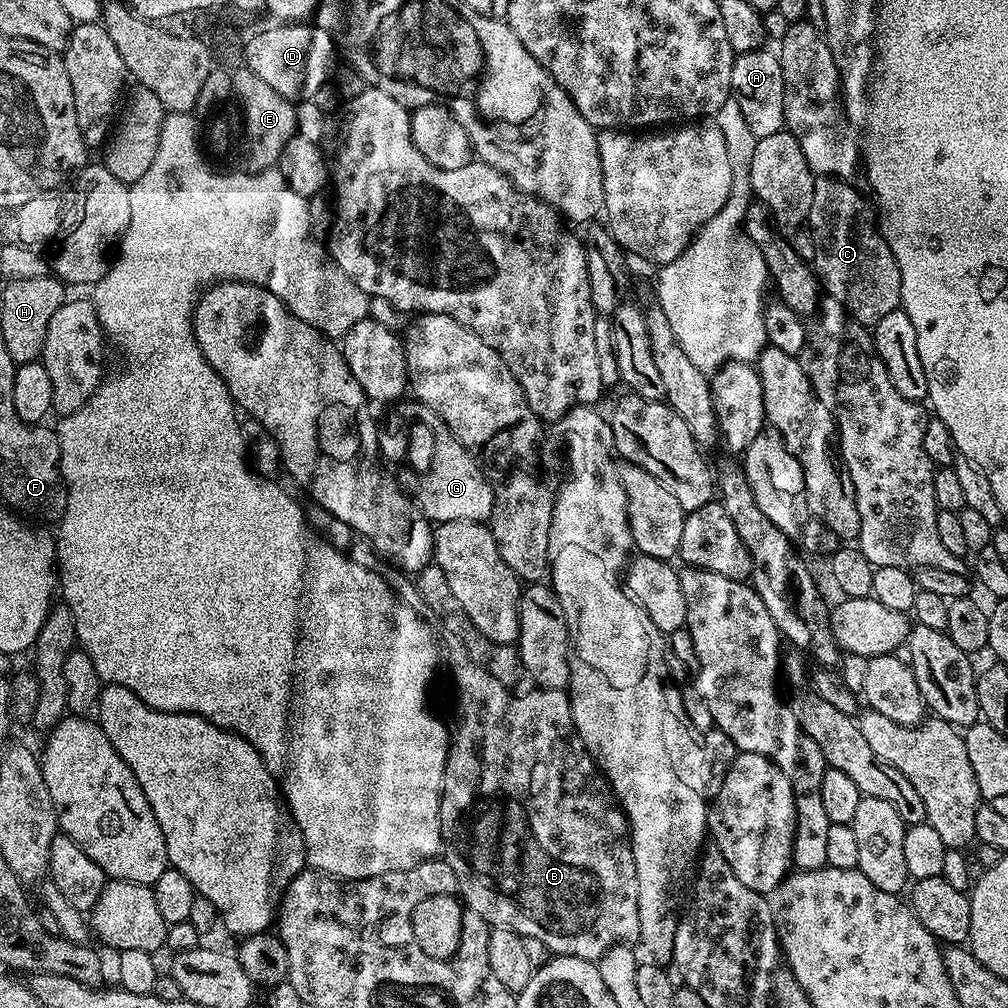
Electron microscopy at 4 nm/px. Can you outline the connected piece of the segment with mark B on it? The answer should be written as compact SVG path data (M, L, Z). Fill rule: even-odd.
M441 631L438 636L438 644L442 649L443 663L444 660L448 663L448 672L452 675L453 686L456 687L456 717L450 720L450 743L448 746L448 757L446 758L446 770L444 771L444 785L440 791L440 839L442 841L443 859L447 860L456 875L459 899L461 901L464 899L463 903L466 907L474 910L474 914L481 916L492 928L509 928L517 932L519 936L539 938L540 941L546 942L549 953L558 956L577 956L583 960L596 962L606 954L606 950L612 948L613 944L628 944L635 941L640 934L640 927L638 926L638 874L636 873L636 863L632 853L632 838L628 827L628 818L624 815L624 810L620 807L616 795L612 793L612 787L608 784L608 779L597 768L596 763L592 760L592 755L586 750L586 746L582 746L582 738L578 738L576 727L574 726L574 718L572 717L572 703L568 700L567 691L563 688L542 688L536 686L531 689L533 692L524 692L520 697L516 697L512 693L515 691L509 685L498 682L498 678L494 678L494 674L490 674L490 670L486 670L473 662L466 650L466 646L462 646L462 642L457 636Z

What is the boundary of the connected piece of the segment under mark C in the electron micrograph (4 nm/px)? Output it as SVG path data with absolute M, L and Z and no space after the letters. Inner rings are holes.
M816 176L814 202L810 206L807 222L814 246L814 258L811 263L814 265L823 291L831 299L841 304L856 323L875 326L882 318L886 318L886 314L890 314L890 310L901 307L902 282L898 262L894 258L894 254L890 254L890 246L886 246L877 221L874 219L873 205L870 203L869 197L867 195L864 197L855 188L856 186L855 183L839 180L833 176Z

